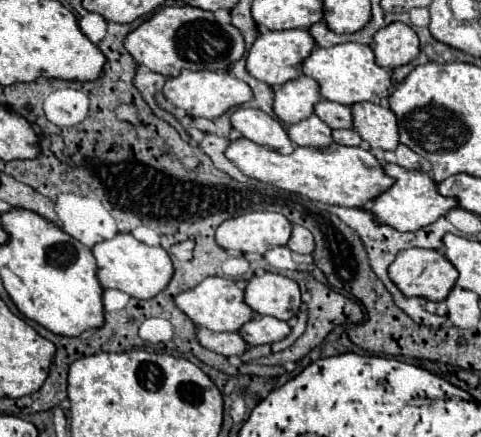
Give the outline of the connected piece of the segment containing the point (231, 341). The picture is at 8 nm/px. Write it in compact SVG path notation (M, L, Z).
M199 328L197 338L203 348L223 354L227 358L229 356L243 356L243 352L247 350L247 342L241 338L239 332L219 332L217 334L207 328Z

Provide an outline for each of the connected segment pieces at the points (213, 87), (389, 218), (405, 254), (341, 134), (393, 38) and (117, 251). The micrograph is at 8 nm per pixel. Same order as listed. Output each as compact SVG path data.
M201 70L201 72L181 72L177 78L169 78L165 82L163 88L163 96L167 100L171 100L177 108L183 108L189 116L197 118L219 118L223 116L227 110L241 106L245 102L253 100L253 90L249 88L249 84L245 84L243 80L235 78L229 72L211 72L211 70Z
M385 164L383 168L389 176L395 178L395 184L387 192L383 192L371 206L371 212L377 216L379 222L389 224L389 226L397 228L399 232L413 232L413 230L433 224L437 218L441 218L443 214L447 214L449 210L453 210L457 206L457 198L441 196L437 192L437 182L427 172L409 170L409 168L397 166L397 164Z
M409 248L401 250L395 262L389 266L389 276L397 284L397 288L405 296L419 296L427 300L445 300L457 282L457 268L439 252L439 250L425 250L425 248Z
M333 130L333 140L337 144L345 144L345 146L359 146L361 144L361 136L355 130Z
M393 22L375 34L377 64L395 70L419 56L419 38L415 30L403 22Z
M117 234L111 240L95 244L93 256L97 260L97 278L103 288L115 288L141 300L149 300L163 292L175 272L171 256L161 246L147 246L131 234Z

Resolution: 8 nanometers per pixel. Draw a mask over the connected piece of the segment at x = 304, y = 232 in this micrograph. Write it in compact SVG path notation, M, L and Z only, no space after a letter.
M293 226L293 234L291 234L291 240L287 244L293 252L301 252L301 254L313 254L315 250L315 240L311 236L311 232L303 226Z

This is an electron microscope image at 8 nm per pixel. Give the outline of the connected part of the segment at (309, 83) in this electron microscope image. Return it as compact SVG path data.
M305 74L273 90L275 90L273 110L285 124L297 124L309 118L315 110L315 104L321 100L319 84Z

